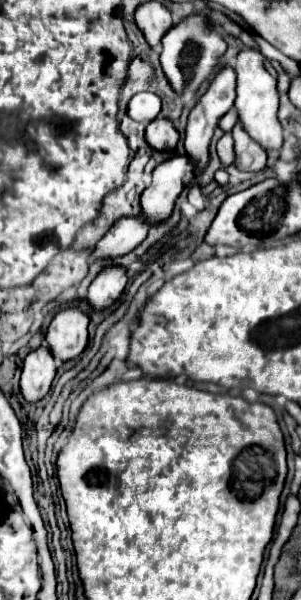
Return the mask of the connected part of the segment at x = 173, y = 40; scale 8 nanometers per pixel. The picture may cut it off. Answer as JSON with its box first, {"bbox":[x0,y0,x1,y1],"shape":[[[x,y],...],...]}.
{"bbox":[160,16,226,94],"shape":[[[192,16],[174,24],[164,34],[160,62],[166,78],[170,80],[172,88],[178,94],[194,94],[198,86],[214,74],[216,62],[224,52],[226,52],[226,42],[222,40],[222,36],[202,16]]]}

